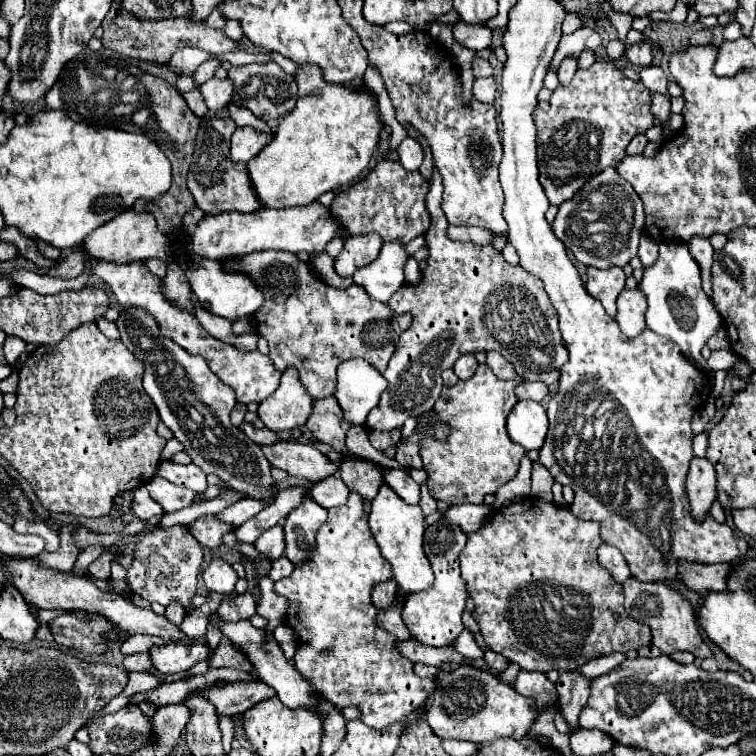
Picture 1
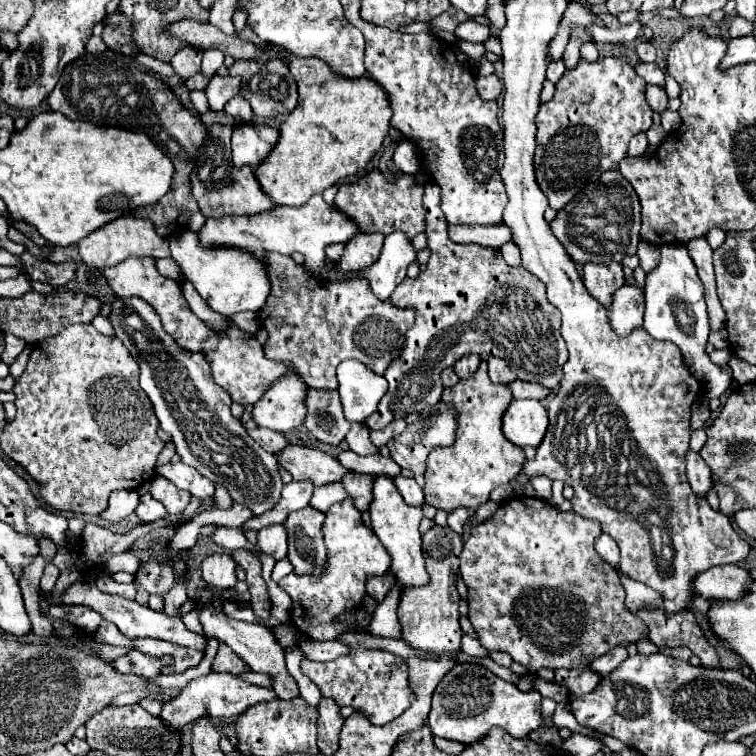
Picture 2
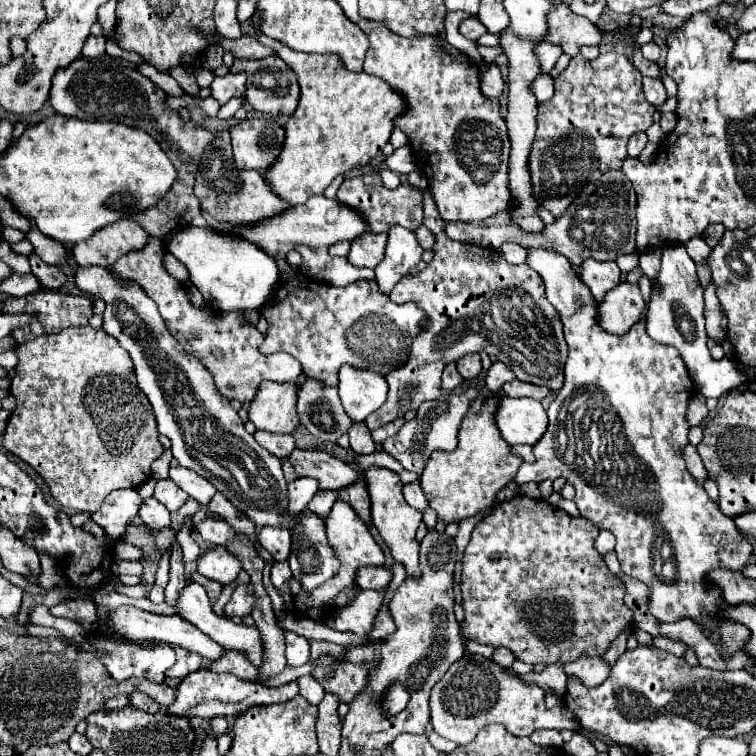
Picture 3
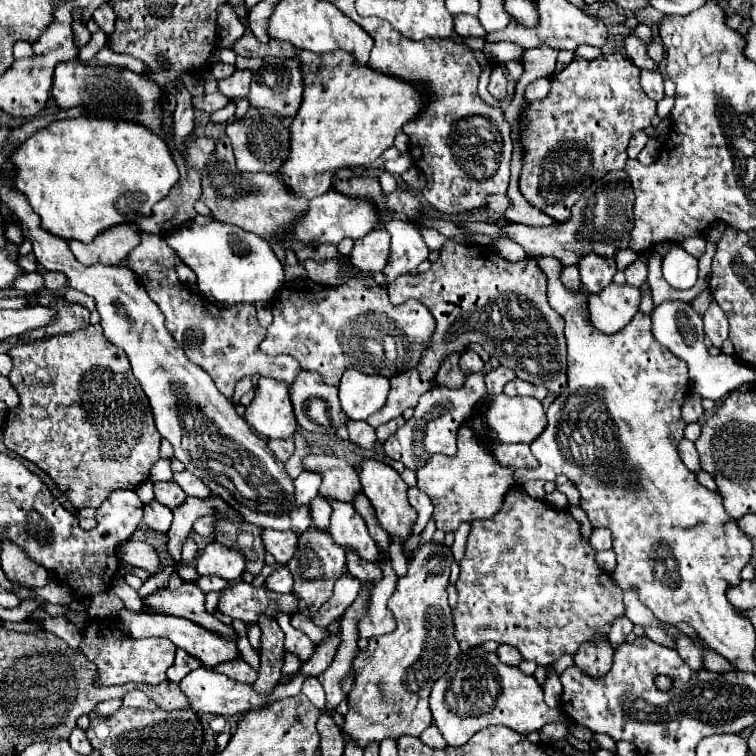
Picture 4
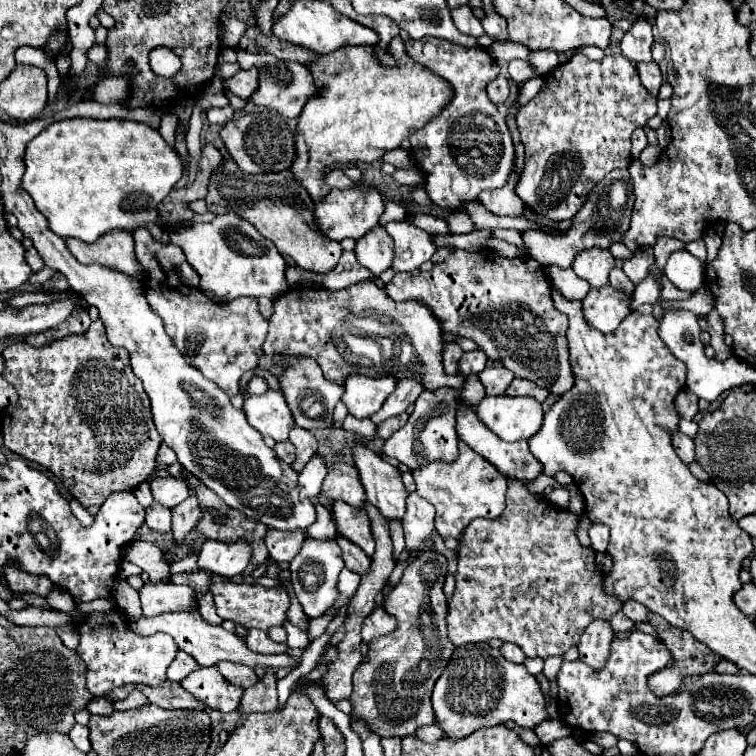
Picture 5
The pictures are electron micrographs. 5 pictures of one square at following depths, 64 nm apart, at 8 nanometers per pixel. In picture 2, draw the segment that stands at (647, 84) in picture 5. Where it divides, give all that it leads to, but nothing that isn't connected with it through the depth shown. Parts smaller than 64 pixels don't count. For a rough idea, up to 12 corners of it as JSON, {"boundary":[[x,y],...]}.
{"boundary":[[660,86],[646,88],[646,100],[652,110],[662,114],[668,96]]}

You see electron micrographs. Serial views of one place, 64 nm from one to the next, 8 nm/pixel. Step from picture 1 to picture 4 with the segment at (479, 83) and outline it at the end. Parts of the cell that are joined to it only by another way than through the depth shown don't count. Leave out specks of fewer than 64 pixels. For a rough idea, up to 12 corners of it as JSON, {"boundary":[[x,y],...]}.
{"boundary":[[498,64],[492,66],[488,92],[502,100],[506,96],[506,78]]}

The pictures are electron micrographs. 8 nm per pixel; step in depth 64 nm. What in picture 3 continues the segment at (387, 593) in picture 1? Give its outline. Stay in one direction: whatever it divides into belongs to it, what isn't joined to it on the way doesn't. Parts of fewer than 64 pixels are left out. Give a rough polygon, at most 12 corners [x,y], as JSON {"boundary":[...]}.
{"boundary":[[360,568],[356,584],[362,590],[386,588],[392,572],[386,568]]}

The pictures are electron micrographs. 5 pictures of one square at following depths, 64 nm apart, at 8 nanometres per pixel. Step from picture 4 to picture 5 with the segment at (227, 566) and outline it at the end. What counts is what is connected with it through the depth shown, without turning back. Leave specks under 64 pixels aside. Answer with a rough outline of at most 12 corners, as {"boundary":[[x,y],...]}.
{"boundary":[[206,540],[198,570],[240,576],[250,546]]}

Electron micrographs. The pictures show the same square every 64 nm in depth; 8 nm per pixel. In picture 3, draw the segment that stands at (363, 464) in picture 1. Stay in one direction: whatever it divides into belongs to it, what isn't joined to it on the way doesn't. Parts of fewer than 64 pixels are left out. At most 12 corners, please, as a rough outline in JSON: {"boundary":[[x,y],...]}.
{"boundary":[[366,482],[348,488],[348,502],[364,522],[370,522]]}

